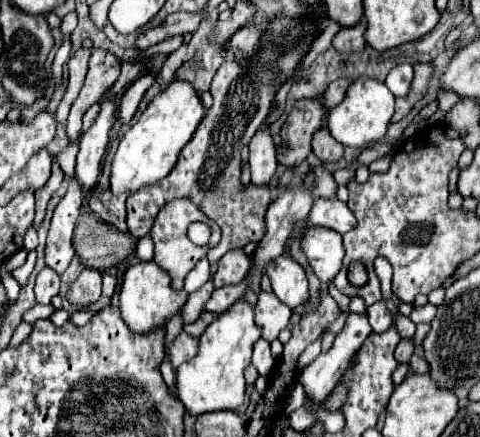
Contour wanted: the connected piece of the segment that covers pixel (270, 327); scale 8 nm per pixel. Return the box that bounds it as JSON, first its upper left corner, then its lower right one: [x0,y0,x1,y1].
[255,293,291,341]

